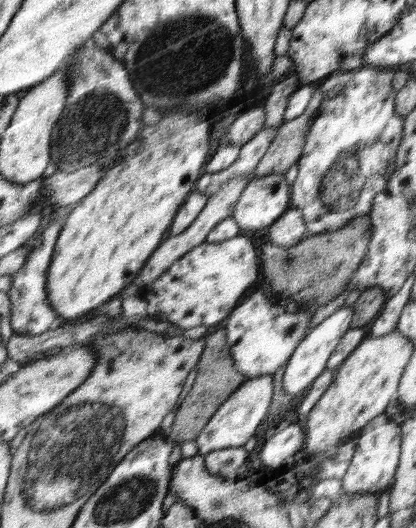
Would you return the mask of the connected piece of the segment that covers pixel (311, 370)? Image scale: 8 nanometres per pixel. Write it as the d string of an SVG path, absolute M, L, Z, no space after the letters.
M353 306L341 307L306 333L306 338L298 345L298 349L294 351L293 357L285 365L282 383L283 390L285 390L288 396L292 398L295 394L303 392L323 370L327 369L330 358L337 349L339 341L342 340L343 336L350 329L353 318Z

